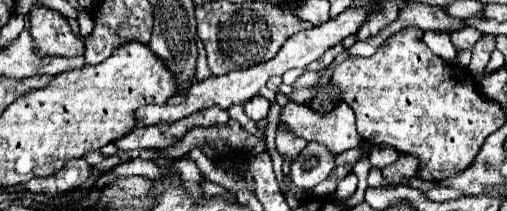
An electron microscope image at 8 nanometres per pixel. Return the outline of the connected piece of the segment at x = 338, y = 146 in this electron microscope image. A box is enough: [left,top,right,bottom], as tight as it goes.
[280,102,362,154]

